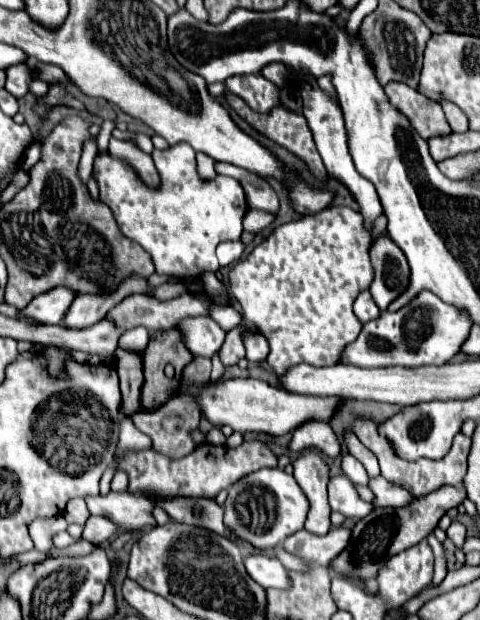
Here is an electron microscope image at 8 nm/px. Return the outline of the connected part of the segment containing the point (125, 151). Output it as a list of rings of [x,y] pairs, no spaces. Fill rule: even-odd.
[[[115,140],[115,142],[109,144],[109,154],[123,160],[127,166],[131,166],[137,172],[137,176],[141,176],[141,180],[147,182],[149,188],[159,186],[159,174],[155,170],[155,164],[153,164],[151,156],[141,152],[135,144]]]

